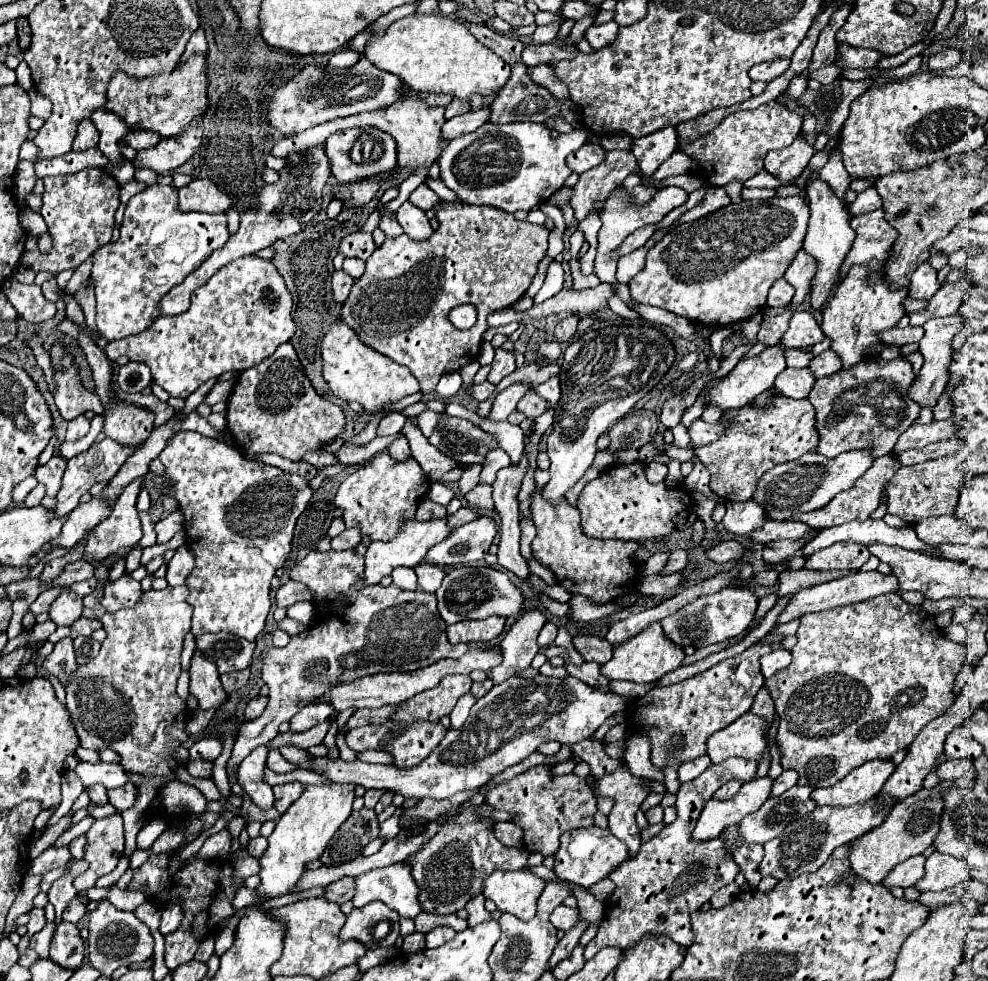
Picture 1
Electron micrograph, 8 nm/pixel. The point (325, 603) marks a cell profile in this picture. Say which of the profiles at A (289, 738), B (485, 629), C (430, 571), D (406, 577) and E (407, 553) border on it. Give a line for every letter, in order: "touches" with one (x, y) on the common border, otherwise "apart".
A: touches (271, 738)
B: touches (451, 642)
C: touches (426, 592)
D: touches (403, 589)
E: touches (362, 575)

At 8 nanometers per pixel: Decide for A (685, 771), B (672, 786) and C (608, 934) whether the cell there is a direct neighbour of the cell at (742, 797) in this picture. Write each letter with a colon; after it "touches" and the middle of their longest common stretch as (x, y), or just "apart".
A: apart
B: apart
C: touches (696, 823)

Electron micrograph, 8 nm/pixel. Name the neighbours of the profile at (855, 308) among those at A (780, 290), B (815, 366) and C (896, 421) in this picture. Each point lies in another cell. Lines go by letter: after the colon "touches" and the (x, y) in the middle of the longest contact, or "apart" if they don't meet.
A: apart
B: touches (838, 357)
C: touches (856, 364)

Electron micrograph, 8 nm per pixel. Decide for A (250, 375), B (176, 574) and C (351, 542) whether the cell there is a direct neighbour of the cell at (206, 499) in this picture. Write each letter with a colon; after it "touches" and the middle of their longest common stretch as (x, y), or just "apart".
A: touches (241, 452)
B: touches (194, 562)
C: apart

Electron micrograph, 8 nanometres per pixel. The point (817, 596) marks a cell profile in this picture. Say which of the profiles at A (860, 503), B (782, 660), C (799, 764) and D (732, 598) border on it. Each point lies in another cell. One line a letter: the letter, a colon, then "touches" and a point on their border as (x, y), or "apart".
A: apart
B: apart
C: touches (849, 604)
D: apart

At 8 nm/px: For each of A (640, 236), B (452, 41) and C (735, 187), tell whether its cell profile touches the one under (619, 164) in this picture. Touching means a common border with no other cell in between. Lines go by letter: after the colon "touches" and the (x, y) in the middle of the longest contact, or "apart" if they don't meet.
A: apart
B: apart
C: apart

